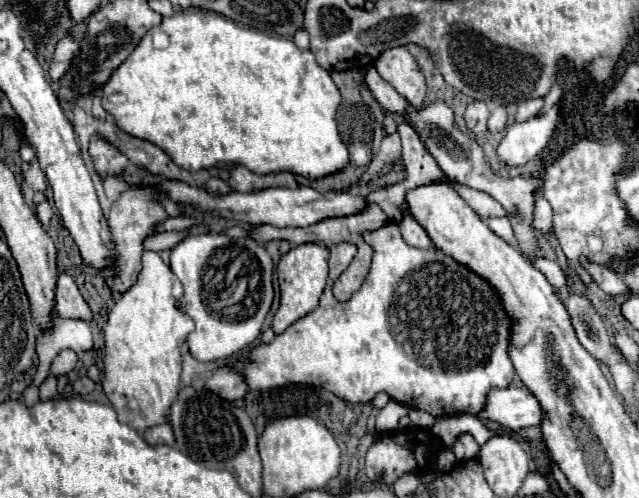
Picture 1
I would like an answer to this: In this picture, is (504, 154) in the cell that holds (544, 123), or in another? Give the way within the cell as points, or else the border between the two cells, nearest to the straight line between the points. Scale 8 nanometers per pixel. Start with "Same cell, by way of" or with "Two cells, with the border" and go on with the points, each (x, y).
Same cell, by way of (521, 135)

